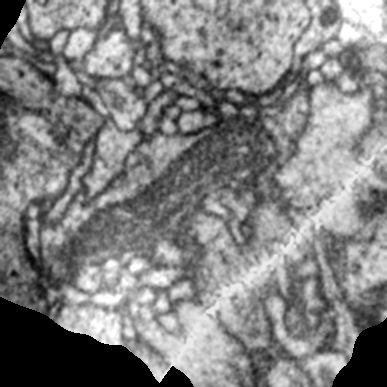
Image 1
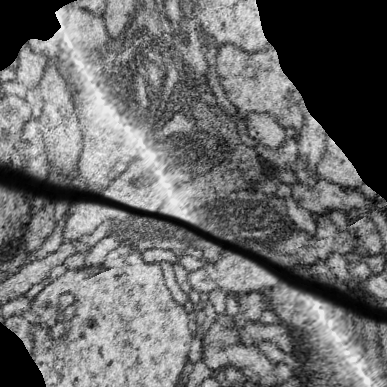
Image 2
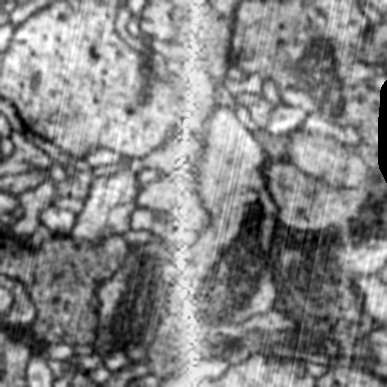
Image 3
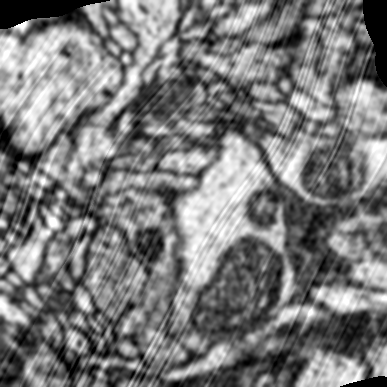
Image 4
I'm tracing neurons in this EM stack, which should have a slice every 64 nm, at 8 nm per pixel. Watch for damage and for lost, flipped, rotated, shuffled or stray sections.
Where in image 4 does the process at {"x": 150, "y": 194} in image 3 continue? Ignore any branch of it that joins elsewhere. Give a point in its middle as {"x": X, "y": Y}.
{"x": 195, "y": 160}

